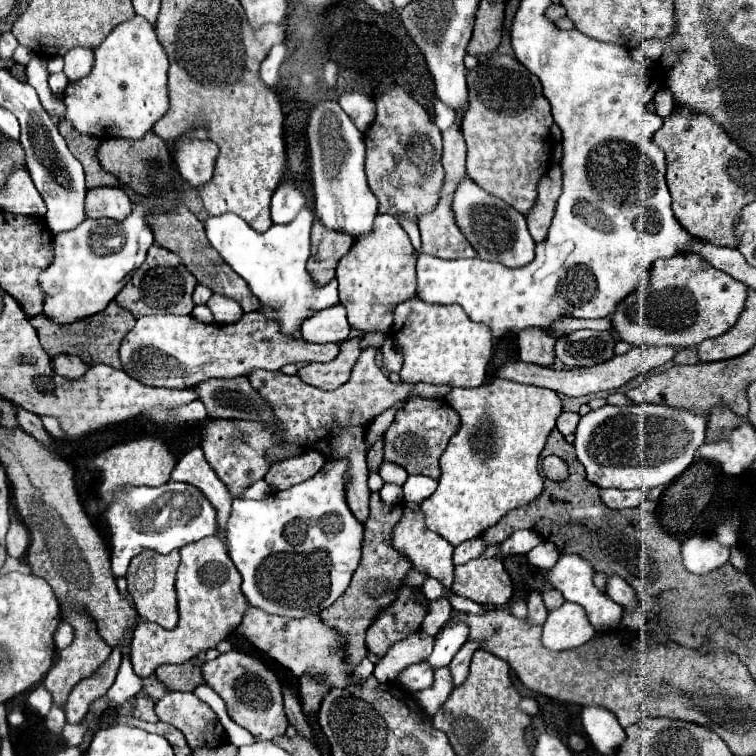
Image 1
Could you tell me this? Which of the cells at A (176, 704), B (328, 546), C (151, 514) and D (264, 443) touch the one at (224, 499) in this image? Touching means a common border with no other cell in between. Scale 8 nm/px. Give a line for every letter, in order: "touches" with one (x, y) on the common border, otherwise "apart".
A: apart
B: touches (228, 516)
C: touches (206, 499)
D: touches (216, 473)

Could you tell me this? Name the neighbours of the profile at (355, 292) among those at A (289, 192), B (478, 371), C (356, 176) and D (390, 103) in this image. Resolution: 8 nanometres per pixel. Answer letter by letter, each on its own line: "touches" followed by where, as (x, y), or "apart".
A: apart
B: touches (394, 310)
C: touches (371, 230)
D: touches (389, 214)

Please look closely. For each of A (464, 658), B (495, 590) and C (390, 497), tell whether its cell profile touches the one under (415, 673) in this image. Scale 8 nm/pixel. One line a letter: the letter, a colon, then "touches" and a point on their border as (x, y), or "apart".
A: apart
B: apart
C: apart

